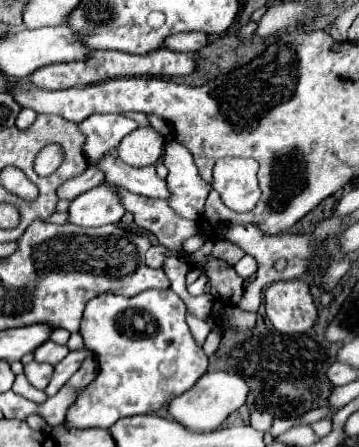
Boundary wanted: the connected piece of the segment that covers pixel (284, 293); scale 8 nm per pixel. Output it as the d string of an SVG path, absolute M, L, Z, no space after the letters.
M277 281L265 289L267 317L281 333L303 333L313 327L317 307L303 281Z

